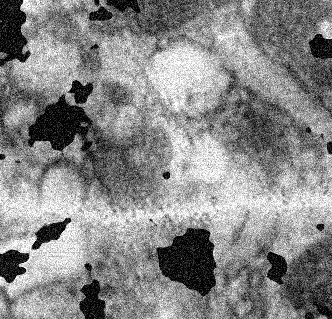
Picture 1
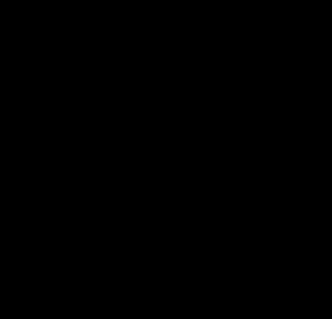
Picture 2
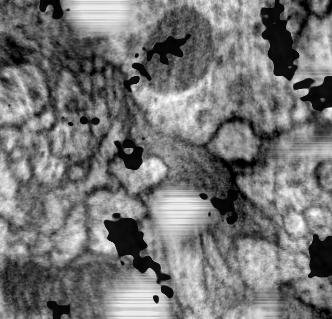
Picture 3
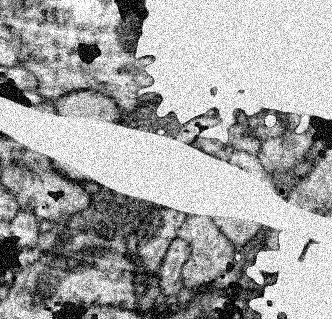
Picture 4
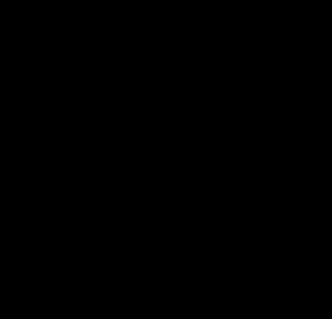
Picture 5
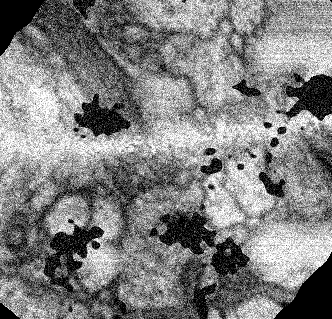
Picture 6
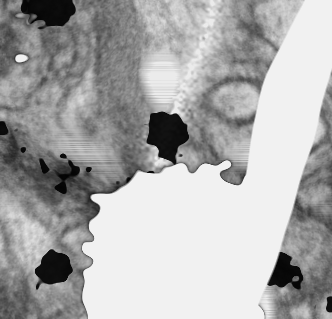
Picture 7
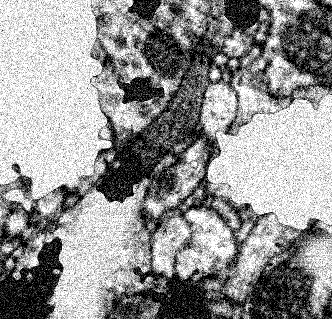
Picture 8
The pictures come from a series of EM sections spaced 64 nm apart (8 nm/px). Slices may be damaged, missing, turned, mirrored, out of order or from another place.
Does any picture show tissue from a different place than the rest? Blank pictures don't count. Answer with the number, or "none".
none

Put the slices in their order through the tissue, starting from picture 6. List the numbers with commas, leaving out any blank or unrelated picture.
6, 7, 1, 8, 4, 3

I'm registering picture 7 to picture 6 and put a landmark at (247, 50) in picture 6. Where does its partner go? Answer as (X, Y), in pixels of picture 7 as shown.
(3, 145)

